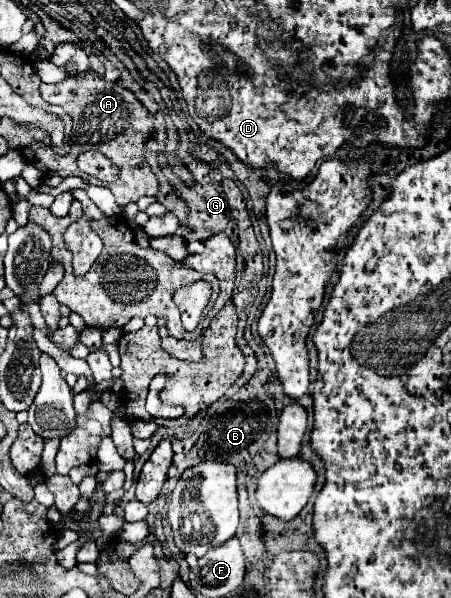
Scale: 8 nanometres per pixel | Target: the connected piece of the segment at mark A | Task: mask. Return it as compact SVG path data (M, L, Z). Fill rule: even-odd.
M88 71L86 75L68 77L60 83L56 83L56 85L44 83L40 87L40 95L46 103L64 101L64 109L72 119L70 153L66 156L60 156L52 149L44 149L40 146L40 143L32 143L23 149L23 155L28 163L32 163L40 169L45 177L52 176L53 171L56 175L67 177L72 175L72 171L66 171L69 161L72 165L68 167L74 167L78 153L96 149L96 151L104 153L120 171L120 179L116 183L110 183L112 187L108 187L114 193L120 207L122 207L124 199L134 199L134 197L158 193L156 175L146 165L146 159L144 159L144 153L142 153L142 149L146 147L146 141L152 135L152 117L142 107L142 103L134 97L132 91L124 89L120 83L108 83L108 81L100 79L94 71ZM72 113L84 113L84 117L72 117Z

